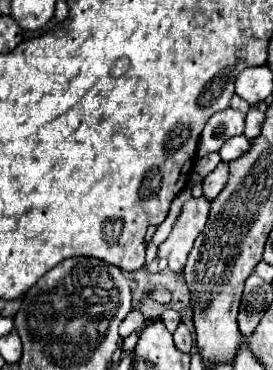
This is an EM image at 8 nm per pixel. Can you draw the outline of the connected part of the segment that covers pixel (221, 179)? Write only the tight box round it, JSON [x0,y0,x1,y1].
[203,163,229,201]

